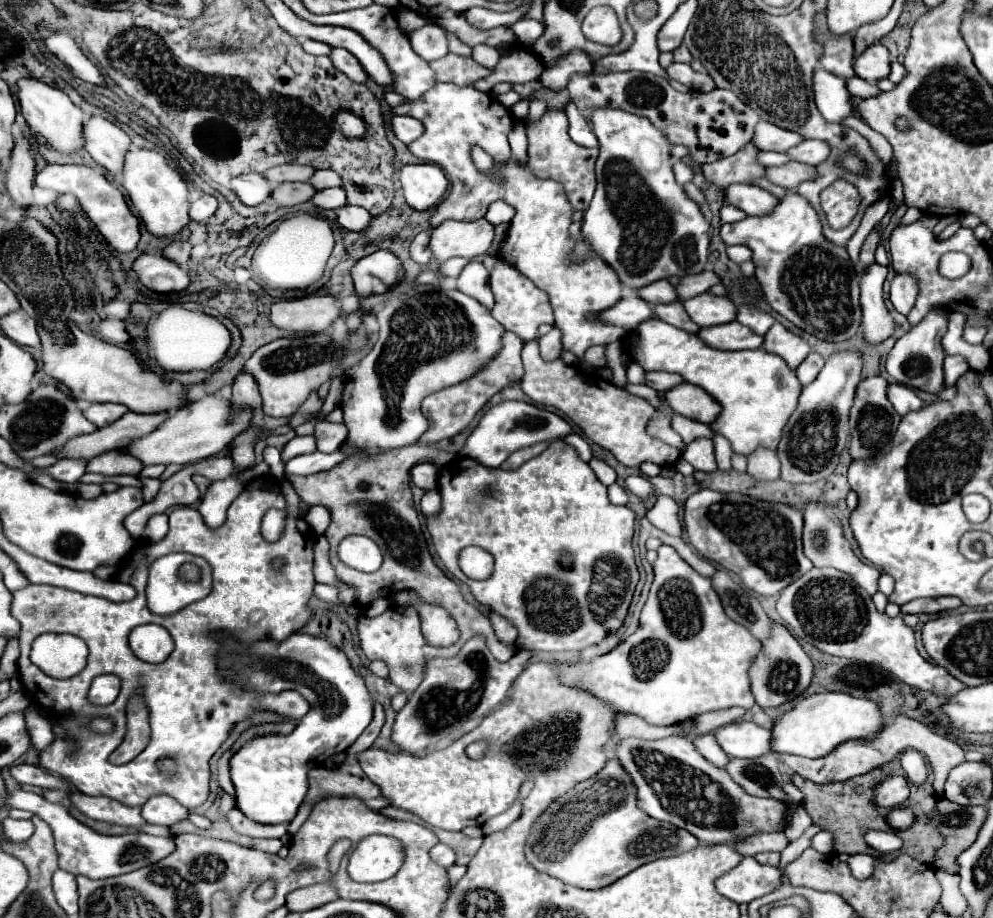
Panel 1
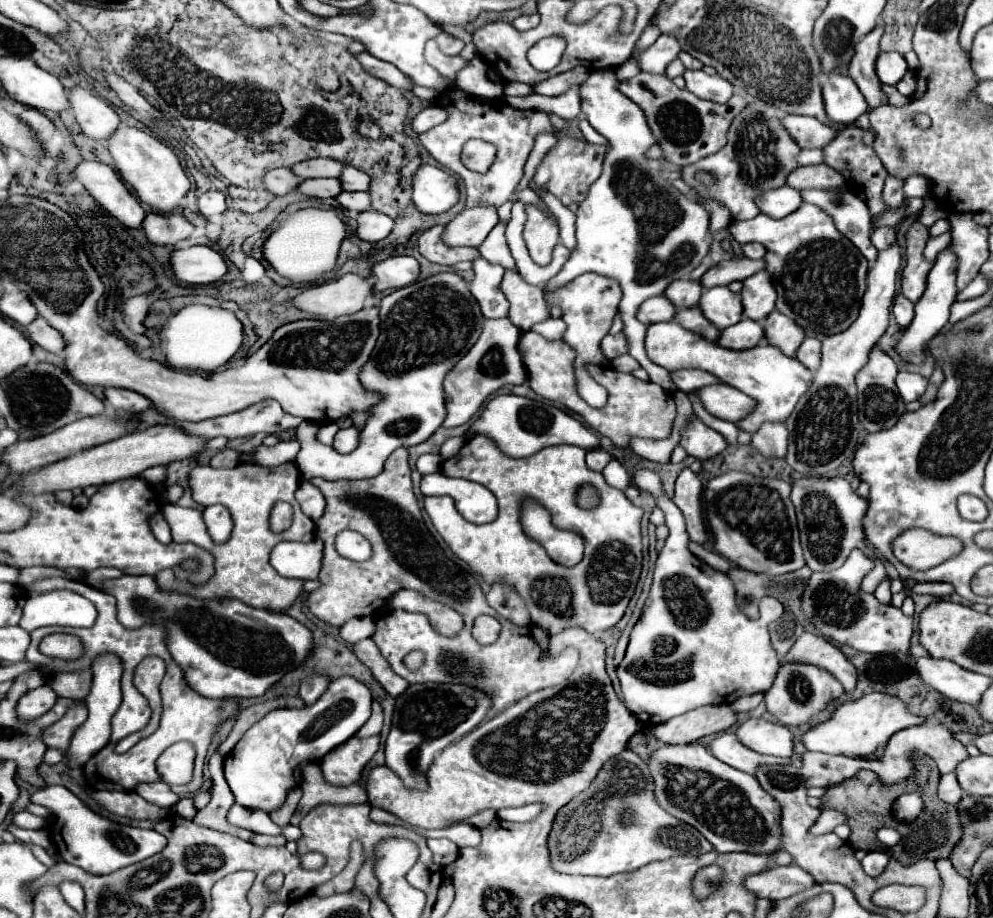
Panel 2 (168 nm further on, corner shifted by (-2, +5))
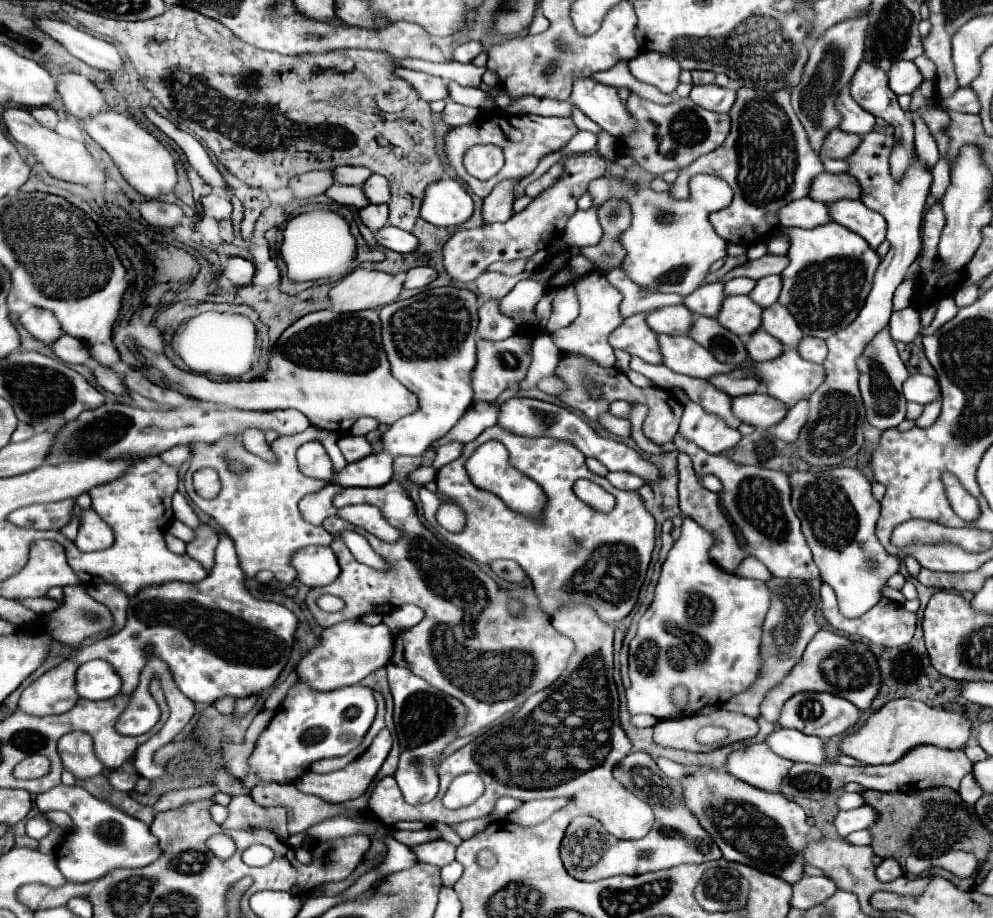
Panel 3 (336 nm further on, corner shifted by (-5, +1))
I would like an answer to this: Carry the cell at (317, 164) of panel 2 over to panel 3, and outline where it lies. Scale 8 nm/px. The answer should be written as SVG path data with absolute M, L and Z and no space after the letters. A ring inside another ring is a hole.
M338 167L334 175L336 183L340 185L364 185L364 181L368 181L372 171L368 171L366 167Z

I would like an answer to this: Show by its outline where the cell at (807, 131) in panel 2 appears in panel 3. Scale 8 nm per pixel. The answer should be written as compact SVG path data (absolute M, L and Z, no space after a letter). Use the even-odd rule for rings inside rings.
M834 129L824 141L822 157L824 159L848 159L856 151L856 145L860 145L860 135L848 135L840 129Z

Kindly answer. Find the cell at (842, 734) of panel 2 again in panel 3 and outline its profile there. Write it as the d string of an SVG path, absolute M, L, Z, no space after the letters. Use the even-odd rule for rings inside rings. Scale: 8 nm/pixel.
M894 699L888 701L880 711L876 711L864 727L852 729L844 739L840 749L860 759L868 765L882 765L882 763L896 763L908 749L914 749L916 745L936 745L942 749L964 749L972 735L972 719L964 717L956 711L936 709L922 701L914 699Z

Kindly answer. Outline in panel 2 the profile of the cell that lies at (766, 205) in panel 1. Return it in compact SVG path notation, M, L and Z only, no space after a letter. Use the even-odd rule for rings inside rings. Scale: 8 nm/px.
M783 185L781 189L771 189L769 193L761 193L761 197L757 197L757 207L761 209L761 213L775 219L793 213L799 205L801 205L801 195L789 185Z

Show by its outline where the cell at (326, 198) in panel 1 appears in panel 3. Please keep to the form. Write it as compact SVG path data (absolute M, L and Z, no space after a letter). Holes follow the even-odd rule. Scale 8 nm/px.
M368 205L360 209L360 219L372 231L378 231L388 225L388 205Z

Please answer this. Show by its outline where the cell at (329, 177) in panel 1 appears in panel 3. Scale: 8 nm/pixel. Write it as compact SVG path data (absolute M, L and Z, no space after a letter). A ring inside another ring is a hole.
M372 175L366 183L364 183L364 193L370 199L370 203L388 203L390 201L390 185L386 177L380 175Z

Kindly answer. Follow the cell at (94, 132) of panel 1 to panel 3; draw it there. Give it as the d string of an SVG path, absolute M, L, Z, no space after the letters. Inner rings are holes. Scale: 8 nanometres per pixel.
M78 73L58 75L58 93L62 93L60 97L66 111L78 119L98 113L106 107L106 101L96 85Z

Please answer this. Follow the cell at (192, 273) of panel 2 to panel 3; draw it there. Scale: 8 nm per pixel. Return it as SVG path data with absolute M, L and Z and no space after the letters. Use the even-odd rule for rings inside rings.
M232 257L230 259L230 265L226 267L224 275L232 281L232 285L236 287L246 287L252 283L254 279L254 273L256 273L256 267L252 261L248 259L242 259L242 257Z

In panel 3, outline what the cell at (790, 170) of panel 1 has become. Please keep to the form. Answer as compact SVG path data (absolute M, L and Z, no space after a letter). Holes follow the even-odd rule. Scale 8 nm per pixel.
M822 173L814 179L810 187L810 197L822 203L832 203L840 199L860 199L860 185L856 177L842 173L842 175L832 175L832 173Z

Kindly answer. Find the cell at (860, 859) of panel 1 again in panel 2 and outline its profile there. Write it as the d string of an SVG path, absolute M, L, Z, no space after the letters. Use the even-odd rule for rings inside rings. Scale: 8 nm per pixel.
M869 851L863 859L861 859L861 865L863 865L863 871L871 877L875 875L881 875L883 869L887 867L889 863L889 855L883 853L883 851Z

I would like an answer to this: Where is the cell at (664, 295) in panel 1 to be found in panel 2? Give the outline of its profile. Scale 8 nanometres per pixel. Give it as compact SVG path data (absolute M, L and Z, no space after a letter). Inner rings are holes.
M681 279L681 281L673 281L673 285L669 285L669 289L665 289L665 297L677 307L693 307L697 305L699 297L703 293L703 287L699 281L687 281L687 279Z

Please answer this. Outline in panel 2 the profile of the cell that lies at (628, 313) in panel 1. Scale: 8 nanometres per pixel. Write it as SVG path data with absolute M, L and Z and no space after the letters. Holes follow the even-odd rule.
M651 297L649 301L641 303L641 309L637 311L637 319L645 325L659 323L659 321L671 321L675 315L675 305L667 297Z

